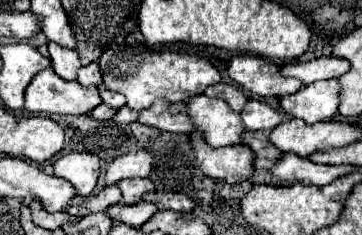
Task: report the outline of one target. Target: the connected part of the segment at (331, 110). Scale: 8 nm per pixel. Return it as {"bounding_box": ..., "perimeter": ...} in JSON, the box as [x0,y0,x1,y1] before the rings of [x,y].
{"bounding_box":[279,79,339,125],"perimeter":[[[339,79],[315,81],[313,85],[307,85],[289,97],[283,97],[279,105],[285,115],[301,119],[307,125],[327,121],[335,115],[339,105]]]}

